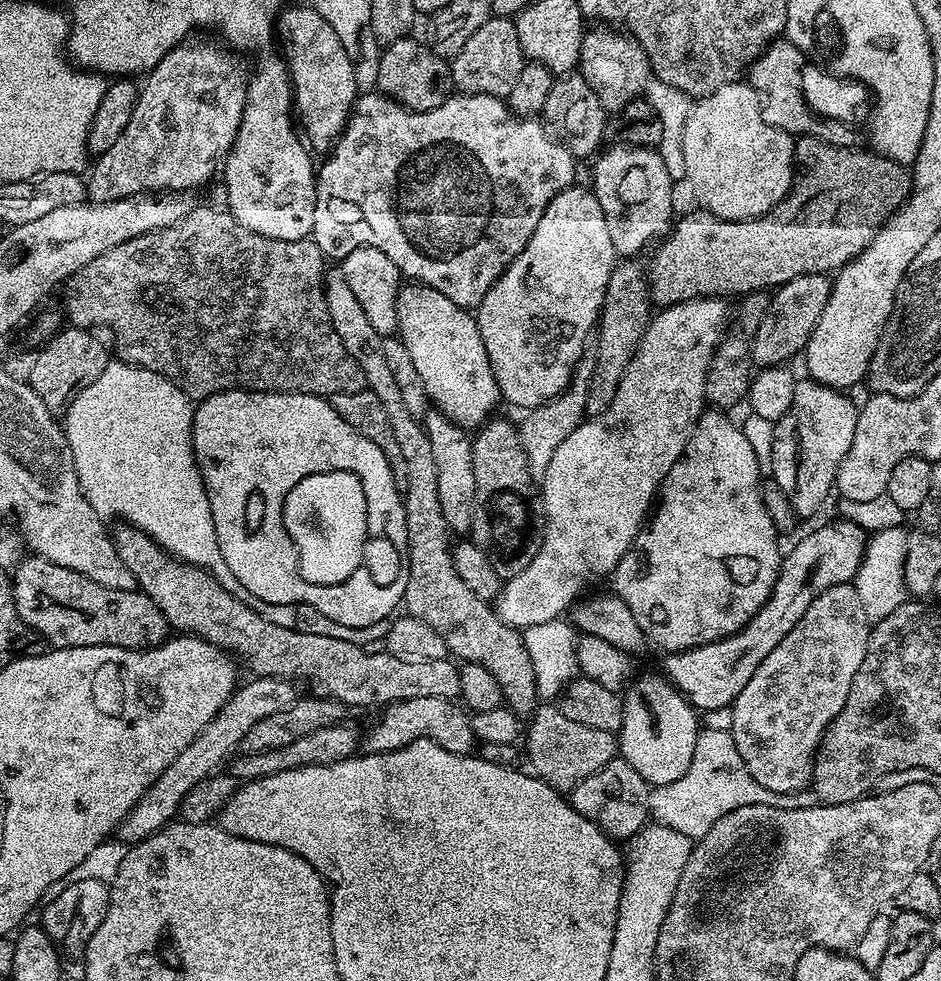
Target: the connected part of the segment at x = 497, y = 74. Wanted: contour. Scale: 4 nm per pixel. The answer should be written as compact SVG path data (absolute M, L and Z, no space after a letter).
M493 14L486 22L482 22L482 26L478 26L478 30L474 30L466 46L462 46L462 50L451 57L452 82L464 94L477 92L507 98L510 90L514 90L514 81L518 74L522 74L525 63L526 57L522 42L518 42L515 19Z

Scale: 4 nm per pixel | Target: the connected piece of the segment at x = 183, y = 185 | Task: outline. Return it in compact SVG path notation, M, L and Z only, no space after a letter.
M200 40L197 44L193 42L185 42L177 46L174 50L170 50L170 54L166 54L166 58L162 58L162 62L158 62L158 66L154 66L151 72L147 73L148 80L139 89L136 105L130 114L130 122L126 122L126 130L122 130L122 134L118 138L118 142L114 142L114 146L110 146L110 150L106 150L106 154L102 154L93 164L96 164L86 176L86 196L89 201L105 204L111 200L121 200L127 196L138 196L141 194L184 194L188 188L196 188L199 184L204 184L212 176L212 171L217 171L218 165L221 163L222 157L231 150L234 138L240 129L242 114L244 113L244 103L248 97L248 80L244 76L244 68L240 65L240 60L231 51L223 52L220 48L215 48L212 44Z

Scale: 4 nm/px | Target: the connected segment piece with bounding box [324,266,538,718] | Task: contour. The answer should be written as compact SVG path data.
M332 266L325 271L324 297L330 322L338 338L342 338L346 354L358 362L367 391L372 392L378 402L382 402L382 410L386 410L386 418L390 418L390 430L406 462L406 486L402 495L408 531L408 577L402 601L403 611L432 626L445 639L449 653L457 661L486 666L486 670L498 678L504 704L521 718L531 717L538 707L538 693L534 666L530 663L530 654L526 654L521 629L511 628L502 622L495 607L470 591L466 582L458 578L458 570L454 570L453 547L448 544L448 523L446 518L442 518L442 506L438 503L438 469L434 463L434 449L430 446L430 438L426 438L423 423L412 416L410 410L406 410L406 402L402 402L402 393L398 391L394 374L386 363L386 354L382 354L385 337L380 336L374 326L370 326L370 318L366 318L362 305L354 290L350 290L339 267Z

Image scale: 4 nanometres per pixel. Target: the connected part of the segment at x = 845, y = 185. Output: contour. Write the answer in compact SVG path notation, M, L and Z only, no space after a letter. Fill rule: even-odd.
M813 136L799 137L795 145L792 190L764 216L723 220L697 210L675 221L674 228L676 232L680 231L680 236L669 235L663 241L664 249L646 268L653 305L669 308L687 300L697 300L699 296L740 298L749 292L775 290L781 284L788 284L806 274L822 276L835 273L870 246L874 234L901 208L912 192L911 171L875 150L861 146L834 146Z

